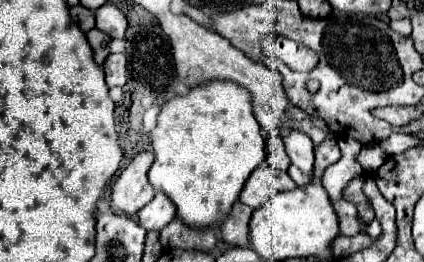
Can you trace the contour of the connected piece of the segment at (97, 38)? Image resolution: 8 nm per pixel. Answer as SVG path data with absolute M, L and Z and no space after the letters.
M94 28L94 30L90 30L90 32L86 34L86 38L88 38L88 42L90 42L92 50L94 50L94 60L96 60L96 64L102 66L104 60L106 60L106 56L110 54L110 36L106 36L104 32L98 32L98 30Z

